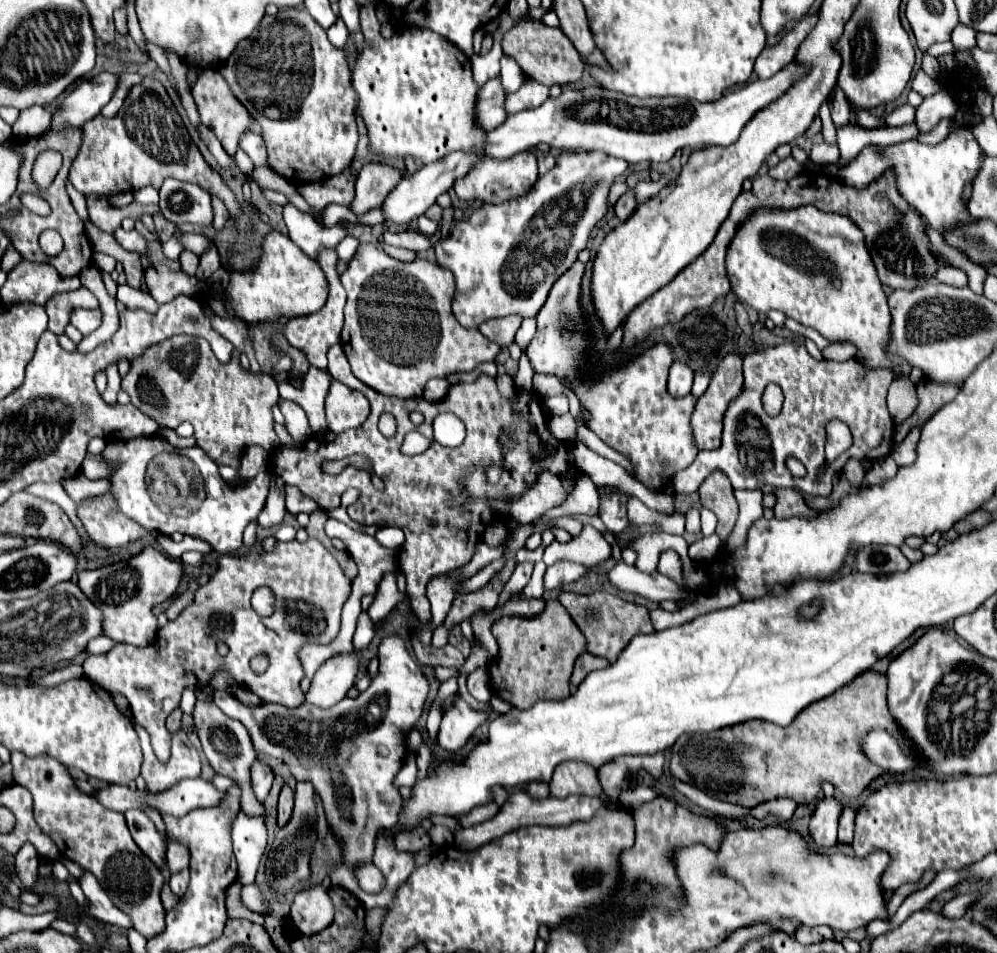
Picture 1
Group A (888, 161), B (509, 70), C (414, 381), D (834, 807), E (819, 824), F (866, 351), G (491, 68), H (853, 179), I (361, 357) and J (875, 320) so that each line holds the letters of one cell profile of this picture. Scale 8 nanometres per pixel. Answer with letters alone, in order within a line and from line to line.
A H
B
C I
D E
F J
G

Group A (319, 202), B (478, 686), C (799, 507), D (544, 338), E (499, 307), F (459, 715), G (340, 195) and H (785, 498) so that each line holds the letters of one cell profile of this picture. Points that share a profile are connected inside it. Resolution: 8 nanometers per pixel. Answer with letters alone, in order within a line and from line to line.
A G
B
C H
D
E
F

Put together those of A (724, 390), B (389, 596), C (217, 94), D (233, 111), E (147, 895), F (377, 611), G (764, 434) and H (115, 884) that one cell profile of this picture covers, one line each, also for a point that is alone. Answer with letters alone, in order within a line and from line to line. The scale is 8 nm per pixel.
A
B F
C D
E H
G

